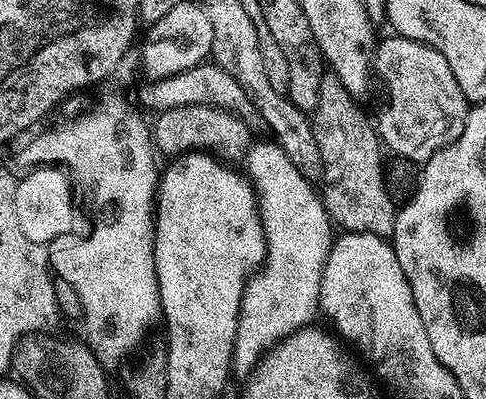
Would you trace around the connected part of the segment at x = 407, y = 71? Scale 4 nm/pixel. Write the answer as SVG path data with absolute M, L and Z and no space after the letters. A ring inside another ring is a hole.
M390 35L376 44L373 55L383 55L383 59L373 59L373 69L381 69L393 91L393 107L387 119L377 119L379 140L396 157L404 157L422 163L438 149L453 143L465 127L469 103L453 79L453 67L445 63L433 47L422 45L408 37Z

